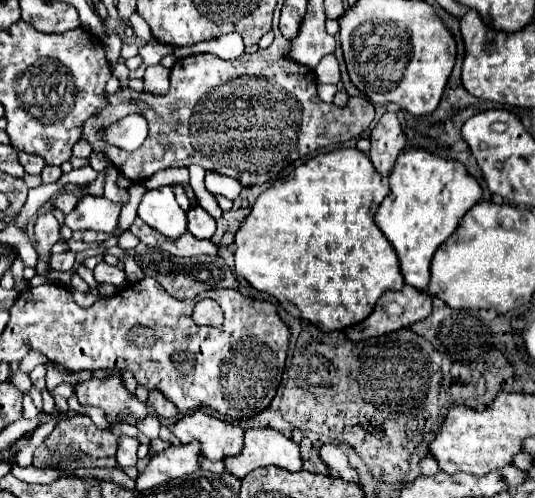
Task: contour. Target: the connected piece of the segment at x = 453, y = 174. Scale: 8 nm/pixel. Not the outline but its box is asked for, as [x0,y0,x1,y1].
[374,148,482,290]

